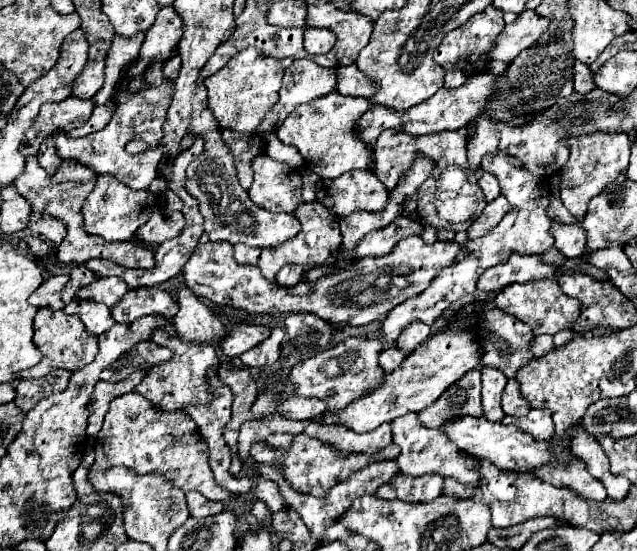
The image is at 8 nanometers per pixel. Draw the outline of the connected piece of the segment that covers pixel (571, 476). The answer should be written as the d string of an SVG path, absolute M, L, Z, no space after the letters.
M577 458L577 462L569 462L569 466L561 466L561 462L553 462L553 466L545 466L541 470L531 470L533 476L541 478L543 482L551 482L553 486L565 486L573 492L581 494L585 500L603 500L607 498L605 486L601 480L593 478L583 460Z

